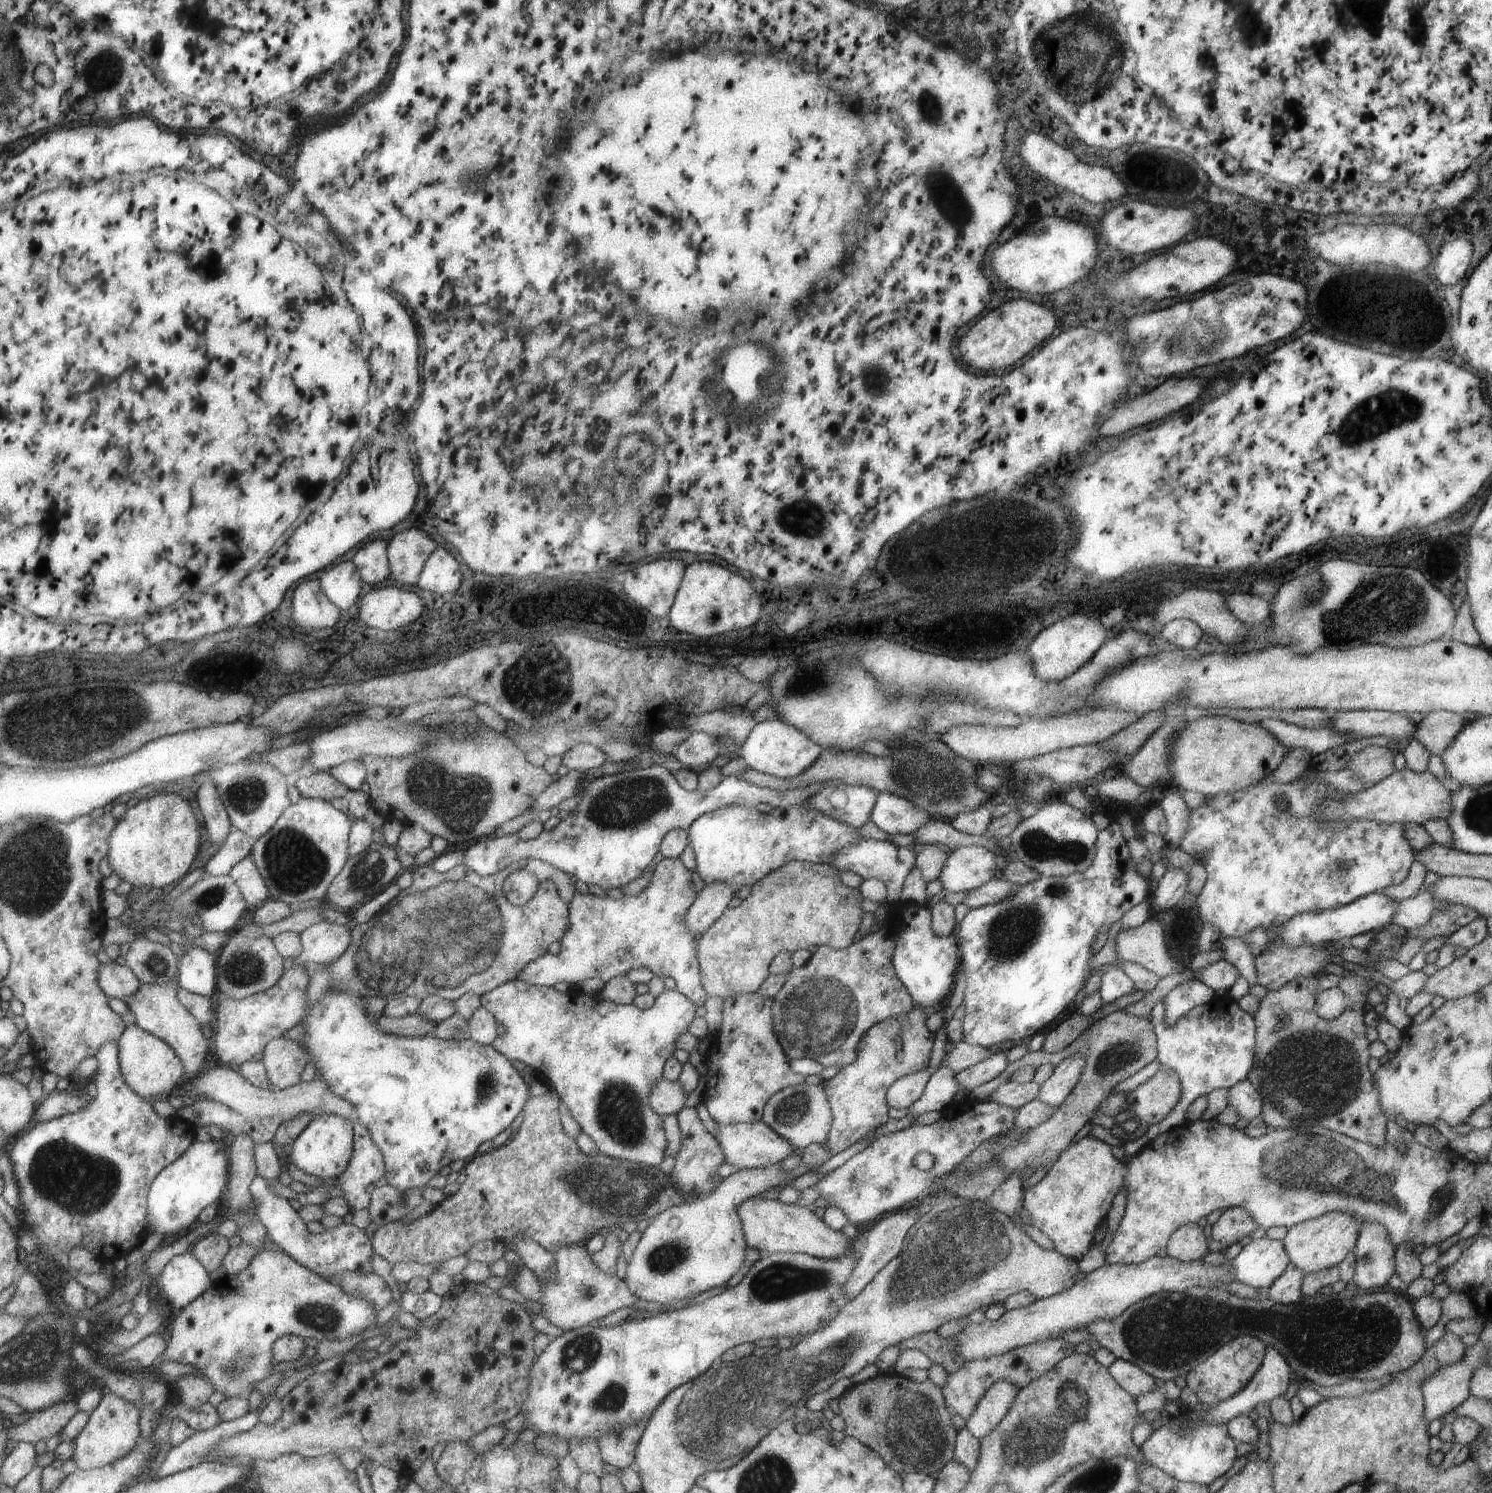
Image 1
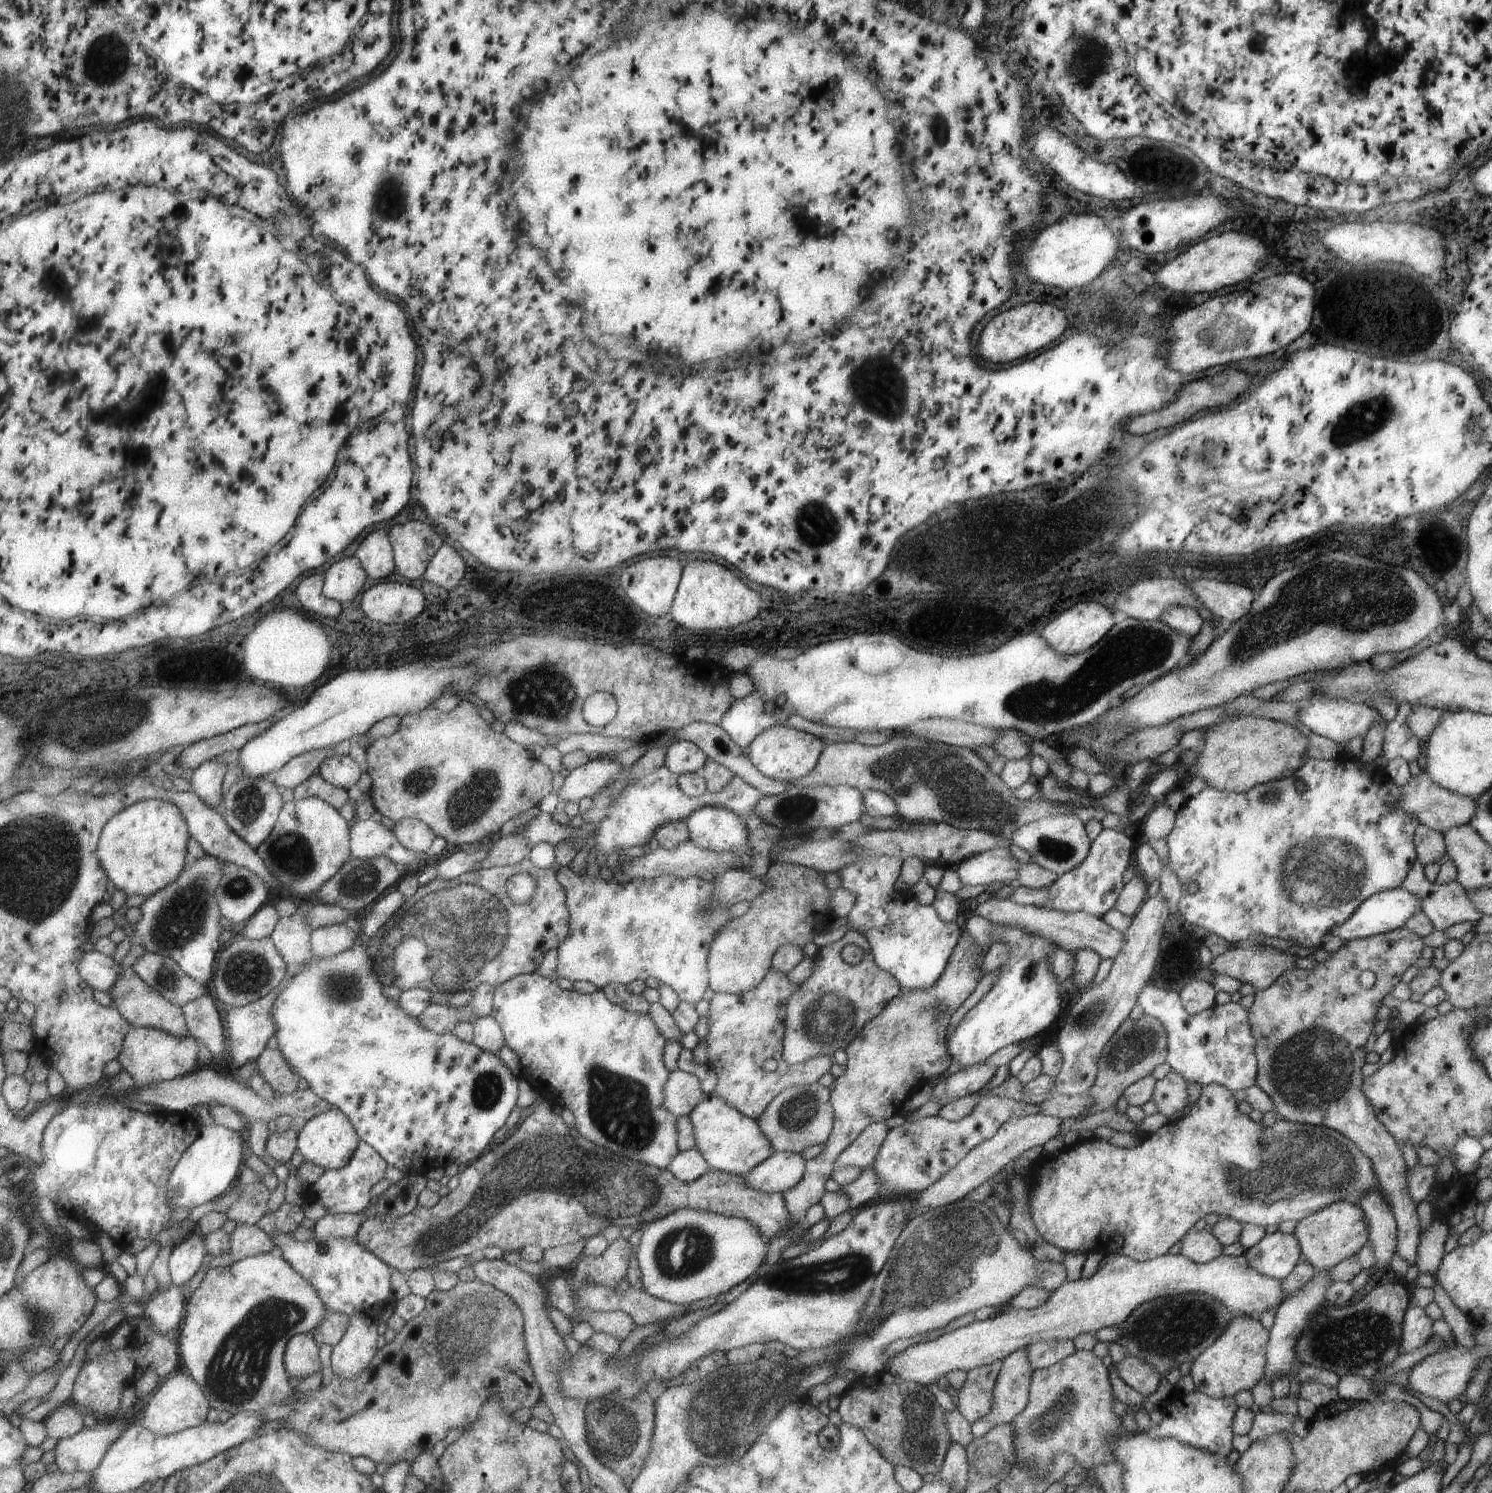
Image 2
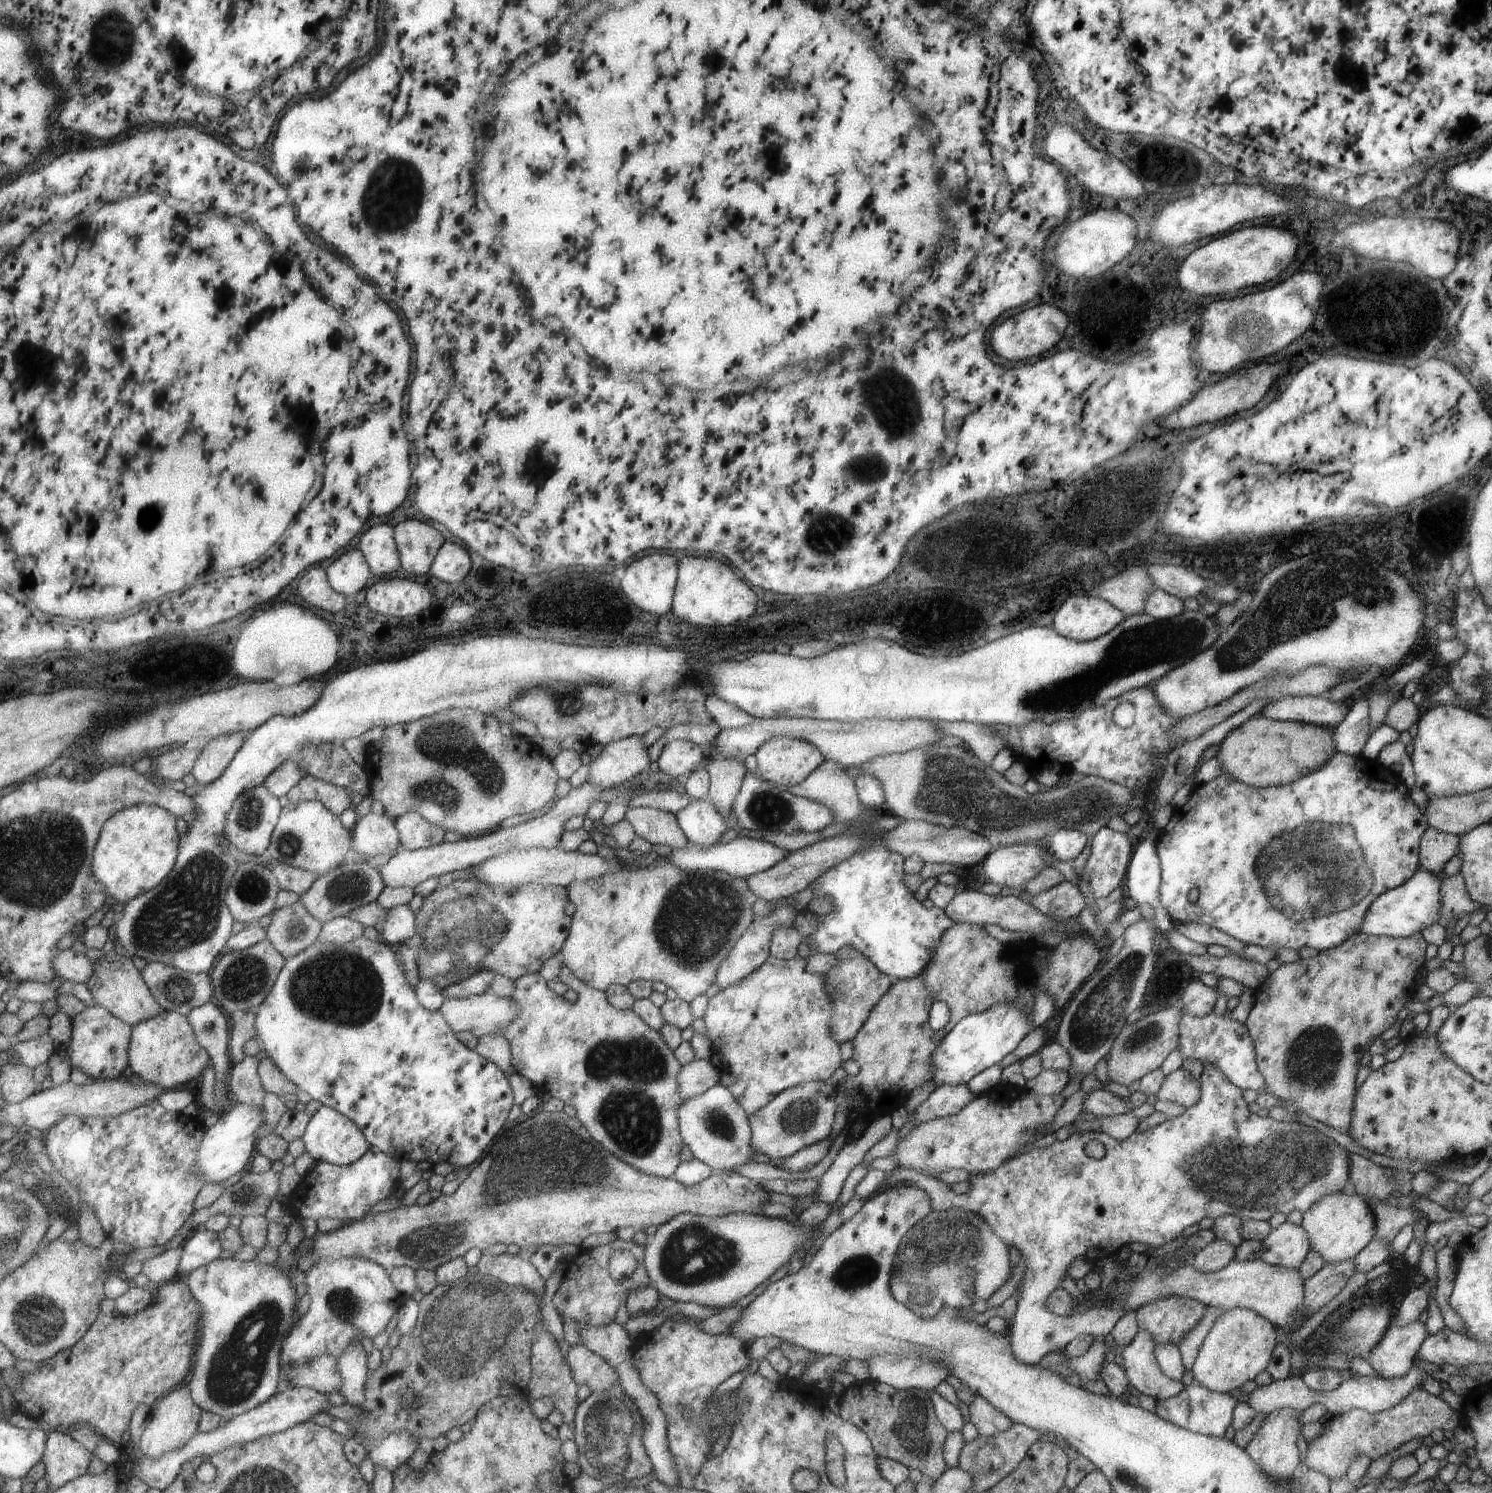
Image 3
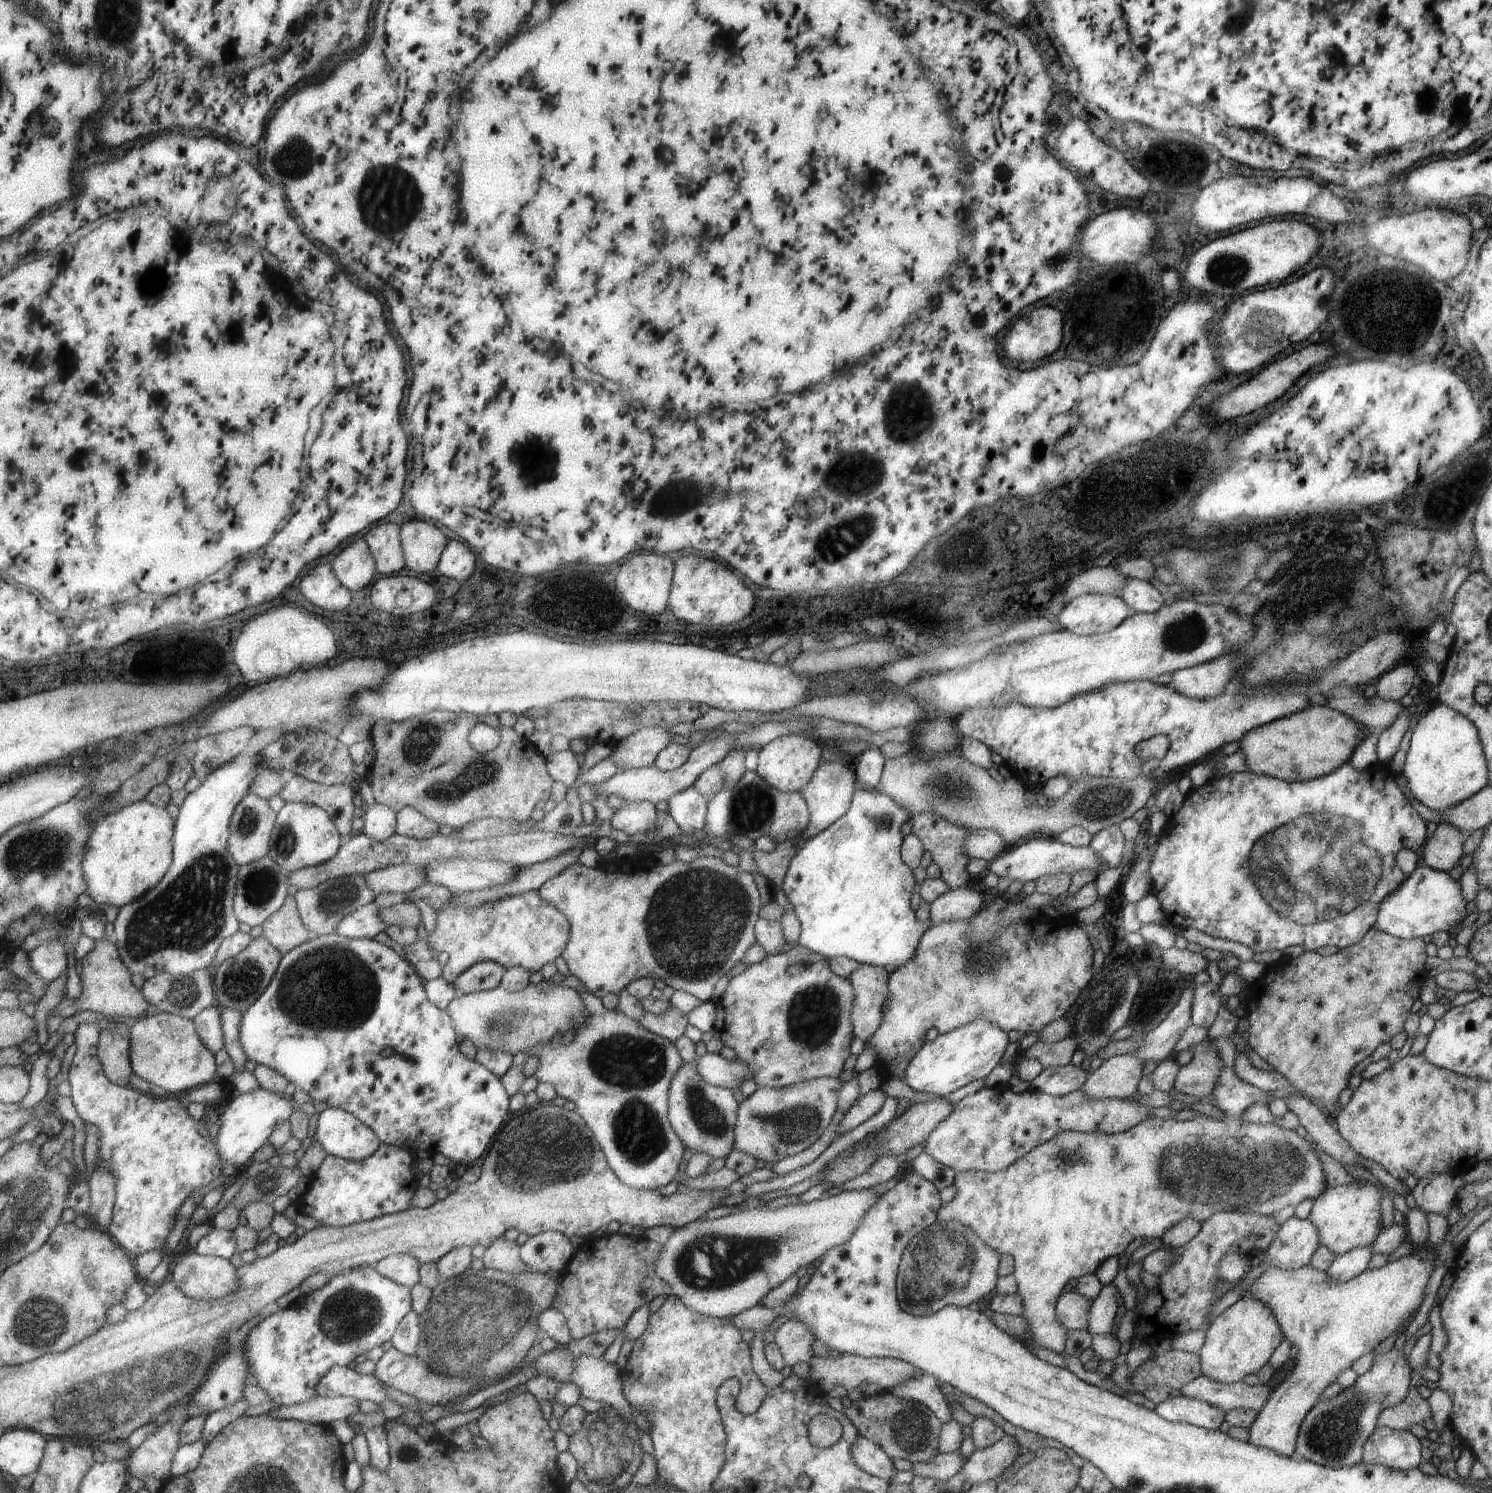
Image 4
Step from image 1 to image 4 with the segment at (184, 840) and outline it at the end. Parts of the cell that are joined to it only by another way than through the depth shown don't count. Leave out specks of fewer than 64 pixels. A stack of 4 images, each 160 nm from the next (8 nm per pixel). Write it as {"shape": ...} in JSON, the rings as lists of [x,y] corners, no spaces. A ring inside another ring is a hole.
{"shape":[[[147,800],[102,817],[93,828],[83,860],[90,898],[99,907],[121,909],[145,896],[173,866],[175,834],[176,820],[173,816],[167,809]]]}

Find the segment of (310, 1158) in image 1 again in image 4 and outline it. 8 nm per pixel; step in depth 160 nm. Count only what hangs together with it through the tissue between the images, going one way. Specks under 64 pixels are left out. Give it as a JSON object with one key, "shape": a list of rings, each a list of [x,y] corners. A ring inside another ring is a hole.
{"shape":[[[335,1107],[320,1113],[314,1138],[327,1155],[347,1161],[368,1158],[380,1143],[372,1128]]]}

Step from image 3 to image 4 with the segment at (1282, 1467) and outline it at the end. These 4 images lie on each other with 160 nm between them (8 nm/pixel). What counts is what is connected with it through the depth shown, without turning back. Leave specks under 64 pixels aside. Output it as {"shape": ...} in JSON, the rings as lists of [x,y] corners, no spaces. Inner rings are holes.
{"shape":[[[1427,1245],[1413,1249],[1410,1254],[1387,1262],[1381,1268],[1367,1268],[1361,1274],[1347,1282],[1331,1282],[1325,1272],[1313,1270],[1306,1265],[1297,1269],[1279,1269],[1272,1265],[1245,1290],[1245,1296],[1253,1296],[1255,1300],[1269,1306],[1283,1337],[1295,1348],[1295,1364],[1291,1372],[1269,1392],[1269,1398],[1259,1410],[1257,1417],[1248,1429],[1248,1442],[1257,1448],[1273,1450],[1285,1458],[1295,1457],[1295,1440],[1299,1426],[1305,1414],[1318,1402],[1319,1395],[1333,1383],[1339,1372],[1350,1368],[1359,1357],[1374,1352],[1381,1340],[1389,1334],[1400,1334],[1405,1331],[1409,1320],[1414,1318],[1417,1308],[1425,1294],[1425,1284],[1433,1272],[1437,1254]]]}

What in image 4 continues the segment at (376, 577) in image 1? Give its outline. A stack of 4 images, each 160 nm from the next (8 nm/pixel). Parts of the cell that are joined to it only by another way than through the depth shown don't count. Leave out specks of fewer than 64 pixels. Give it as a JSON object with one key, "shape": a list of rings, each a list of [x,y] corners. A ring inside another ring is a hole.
{"shape":[[[379,524],[365,534],[373,558],[376,558],[377,573],[393,575],[404,566],[404,558],[400,543],[400,526],[395,524]]]}

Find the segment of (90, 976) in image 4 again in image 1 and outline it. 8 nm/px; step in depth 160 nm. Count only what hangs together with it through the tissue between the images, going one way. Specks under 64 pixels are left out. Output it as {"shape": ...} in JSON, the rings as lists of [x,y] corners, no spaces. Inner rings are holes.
{"shape":[[[177,980],[169,982],[169,984],[143,983],[133,996],[127,996],[124,1000],[129,1004],[131,1013],[136,1017],[136,1024],[143,1030],[164,1039],[184,1063],[186,1078],[193,1080],[205,1071],[204,1064],[207,1054],[209,1054],[209,1044],[203,1036],[201,1022],[181,1003],[178,995],[179,988],[180,982]]]}

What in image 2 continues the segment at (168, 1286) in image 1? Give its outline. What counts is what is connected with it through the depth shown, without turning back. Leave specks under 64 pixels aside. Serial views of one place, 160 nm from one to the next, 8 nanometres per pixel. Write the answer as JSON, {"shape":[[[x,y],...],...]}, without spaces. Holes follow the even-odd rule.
{"shape":[[[202,1233],[193,1234],[173,1250],[170,1259],[170,1270],[174,1285],[187,1286],[201,1270],[203,1260],[209,1254],[205,1238],[206,1236]]]}

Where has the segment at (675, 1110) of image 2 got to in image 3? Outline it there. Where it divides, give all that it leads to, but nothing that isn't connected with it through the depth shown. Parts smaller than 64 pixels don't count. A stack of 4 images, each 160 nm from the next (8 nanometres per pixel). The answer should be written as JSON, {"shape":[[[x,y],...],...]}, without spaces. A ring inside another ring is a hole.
{"shape":[[[694,1059],[681,1066],[677,1072],[677,1092],[679,1092],[680,1102],[699,1096],[718,1084],[720,1075],[721,1070],[713,1066],[710,1060]]]}

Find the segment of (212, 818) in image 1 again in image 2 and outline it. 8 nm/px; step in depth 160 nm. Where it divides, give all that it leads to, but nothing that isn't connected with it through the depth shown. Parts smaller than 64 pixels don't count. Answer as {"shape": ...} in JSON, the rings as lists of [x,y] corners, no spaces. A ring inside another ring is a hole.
{"shape":[[[215,758],[205,762],[200,768],[194,770],[190,782],[193,791],[199,794],[199,798],[211,808],[217,808],[224,801],[225,786],[231,765],[223,762],[221,758]]]}

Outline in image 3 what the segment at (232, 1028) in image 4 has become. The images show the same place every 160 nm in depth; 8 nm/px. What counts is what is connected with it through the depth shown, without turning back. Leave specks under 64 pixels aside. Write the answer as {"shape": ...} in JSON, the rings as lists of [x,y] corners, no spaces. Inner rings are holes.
{"shape":[[[249,1056],[244,1062],[234,1064],[229,1087],[237,1102],[264,1108],[268,1092],[262,1084],[259,1066],[260,1061],[255,1056]]]}

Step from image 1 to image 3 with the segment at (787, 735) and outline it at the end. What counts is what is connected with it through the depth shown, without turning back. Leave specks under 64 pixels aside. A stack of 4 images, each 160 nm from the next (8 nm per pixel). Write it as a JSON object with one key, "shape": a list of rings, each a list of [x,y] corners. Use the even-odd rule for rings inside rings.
{"shape":[[[789,736],[765,740],[754,755],[757,776],[779,788],[799,784],[824,762],[813,744]]]}

